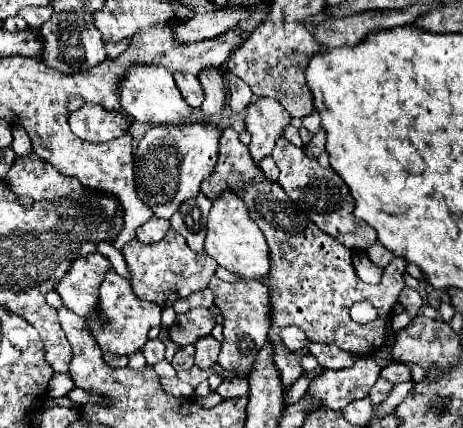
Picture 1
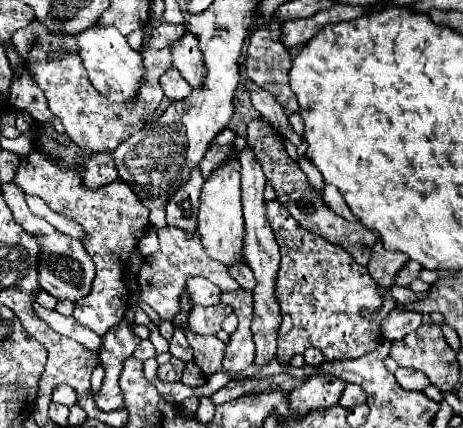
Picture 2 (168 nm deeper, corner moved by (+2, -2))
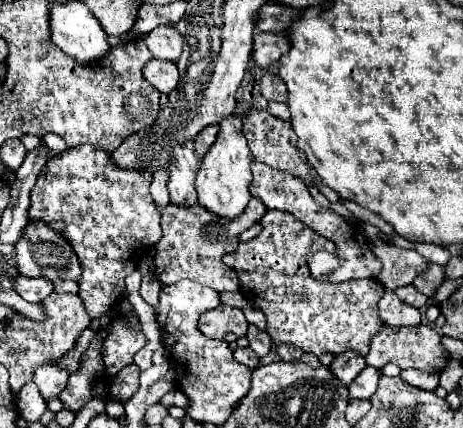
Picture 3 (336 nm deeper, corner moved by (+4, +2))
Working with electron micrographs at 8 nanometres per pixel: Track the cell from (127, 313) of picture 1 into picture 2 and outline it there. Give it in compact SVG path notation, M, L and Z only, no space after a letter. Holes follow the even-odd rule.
M37 150L21 158L13 182L25 194L39 196L53 212L69 216L85 228L87 240L83 240L83 246L95 262L97 276L93 280L93 290L89 296L75 304L73 318L99 336L105 336L113 326L123 322L129 308L129 290L123 282L123 260L129 258L129 254L135 250L135 244L143 238L149 226L149 210L121 178L105 184L103 188L87 190L81 186L81 178L75 170L59 170L45 154Z

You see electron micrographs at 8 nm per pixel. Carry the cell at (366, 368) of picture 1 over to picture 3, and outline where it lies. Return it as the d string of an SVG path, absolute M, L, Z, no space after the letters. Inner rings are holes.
M373 366L363 368L363 372L349 384L349 394L351 398L371 398L377 390L381 372Z

